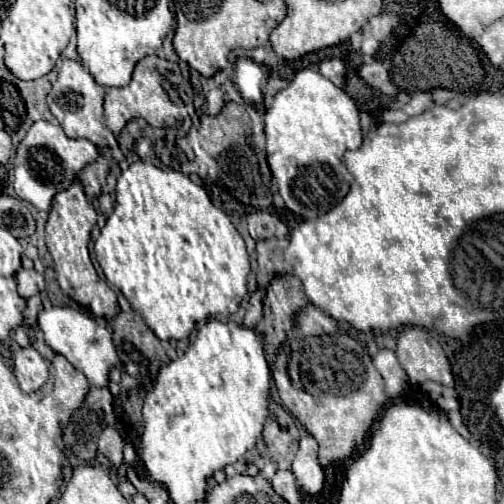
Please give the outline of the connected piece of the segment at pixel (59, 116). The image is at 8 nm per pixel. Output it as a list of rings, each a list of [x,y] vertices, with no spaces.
[[[62,60],[58,78],[48,94],[48,108],[54,114],[54,118],[60,122],[68,138],[86,138],[94,142],[98,148],[104,148],[106,146],[106,138],[104,138],[106,124],[104,124],[104,108],[102,108],[104,94],[106,88],[98,86],[96,80],[80,62]]]

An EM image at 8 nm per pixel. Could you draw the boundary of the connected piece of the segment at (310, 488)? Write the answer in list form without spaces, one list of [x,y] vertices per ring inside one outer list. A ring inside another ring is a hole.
[[[310,434],[300,438],[300,448],[292,462],[292,472],[298,480],[298,486],[308,494],[318,494],[324,486],[324,470],[318,464],[318,444]]]

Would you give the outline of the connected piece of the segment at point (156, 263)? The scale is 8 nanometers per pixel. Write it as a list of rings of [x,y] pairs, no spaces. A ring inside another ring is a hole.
[[[134,162],[128,166],[128,170],[124,170],[118,178],[118,186],[116,186],[116,206],[114,206],[114,212],[112,216],[108,218],[106,226],[100,230],[100,236],[96,238],[96,244],[94,244],[94,252],[96,252],[96,260],[106,276],[106,282],[114,288],[118,288],[124,298],[130,302],[132,310],[138,312],[144,322],[152,328],[152,332],[160,338],[160,340],[184,340],[188,338],[188,334],[192,332],[192,328],[202,322],[202,320],[208,320],[210,316],[216,316],[216,314],[222,314],[222,316],[230,316],[238,310],[242,298],[246,296],[248,288],[248,274],[250,274],[250,260],[248,260],[248,254],[246,254],[246,244],[242,240],[242,236],[238,234],[238,230],[234,228],[234,224],[230,222],[228,214],[220,208],[216,208],[206,190],[202,186],[196,186],[186,174],[178,172],[171,168],[161,169],[154,166],[154,164],[148,164],[148,162]]]

